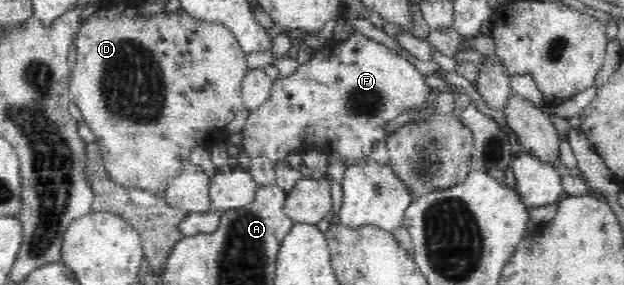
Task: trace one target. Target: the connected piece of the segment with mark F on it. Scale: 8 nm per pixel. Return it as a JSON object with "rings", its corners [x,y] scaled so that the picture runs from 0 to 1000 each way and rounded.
{"rings":[[[572,112],[553,144],[526,147],[502,179],[497,218],[486,221],[473,260],[442,281],[431,323],[428,354],[401,393],[386,460],[385,523],[393,526],[402,558],[425,547],[438,572],[463,540],[486,540],[494,523],[508,523],[527,551],[550,547],[553,586],[559,586],[591,554],[598,505],[607,491],[619,495],[630,467],[615,453],[622,425],[649,386],[681,382],[679,354],[692,309],[683,298],[681,267],[646,193]]]}

